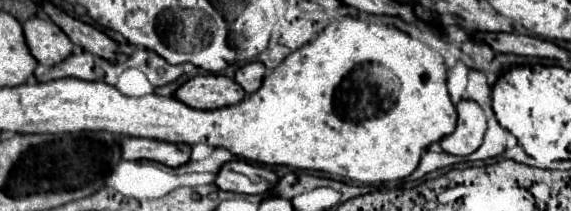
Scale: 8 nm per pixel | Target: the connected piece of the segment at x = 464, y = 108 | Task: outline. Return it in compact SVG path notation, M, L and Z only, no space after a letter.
M461 100L461 104L457 104L455 108L457 108L457 126L449 136L441 138L439 144L447 154L469 156L483 142L483 134L487 130L485 114L481 106L473 100Z

